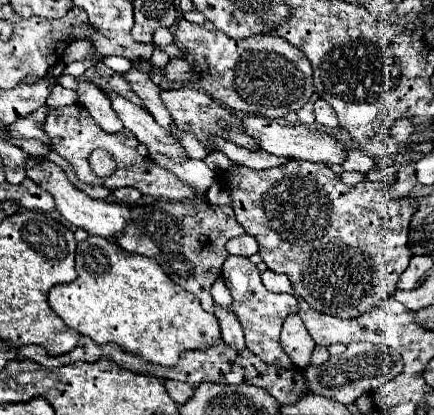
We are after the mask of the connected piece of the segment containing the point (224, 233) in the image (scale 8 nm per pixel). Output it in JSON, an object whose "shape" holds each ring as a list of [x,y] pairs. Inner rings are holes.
{"shape":[[[155,200],[151,204],[131,206],[131,218],[125,230],[113,240],[127,252],[155,258],[169,278],[195,294],[207,312],[213,312],[211,284],[221,274],[221,266],[229,252],[225,250],[227,240],[243,234],[243,228],[235,220],[231,206],[215,206],[209,202],[167,202]],[[219,230],[219,236],[211,240],[211,234]]]}

